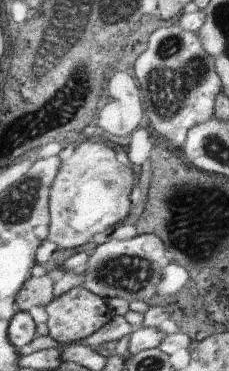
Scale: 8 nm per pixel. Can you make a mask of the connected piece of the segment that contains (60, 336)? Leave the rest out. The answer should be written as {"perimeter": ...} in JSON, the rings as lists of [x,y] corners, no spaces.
{"perimeter":[[[72,286],[72,290],[63,294],[61,298],[54,300],[46,307],[49,314],[50,336],[60,344],[74,344],[99,332],[105,324],[115,318],[113,310],[107,306],[107,300],[85,290],[82,286]]]}

